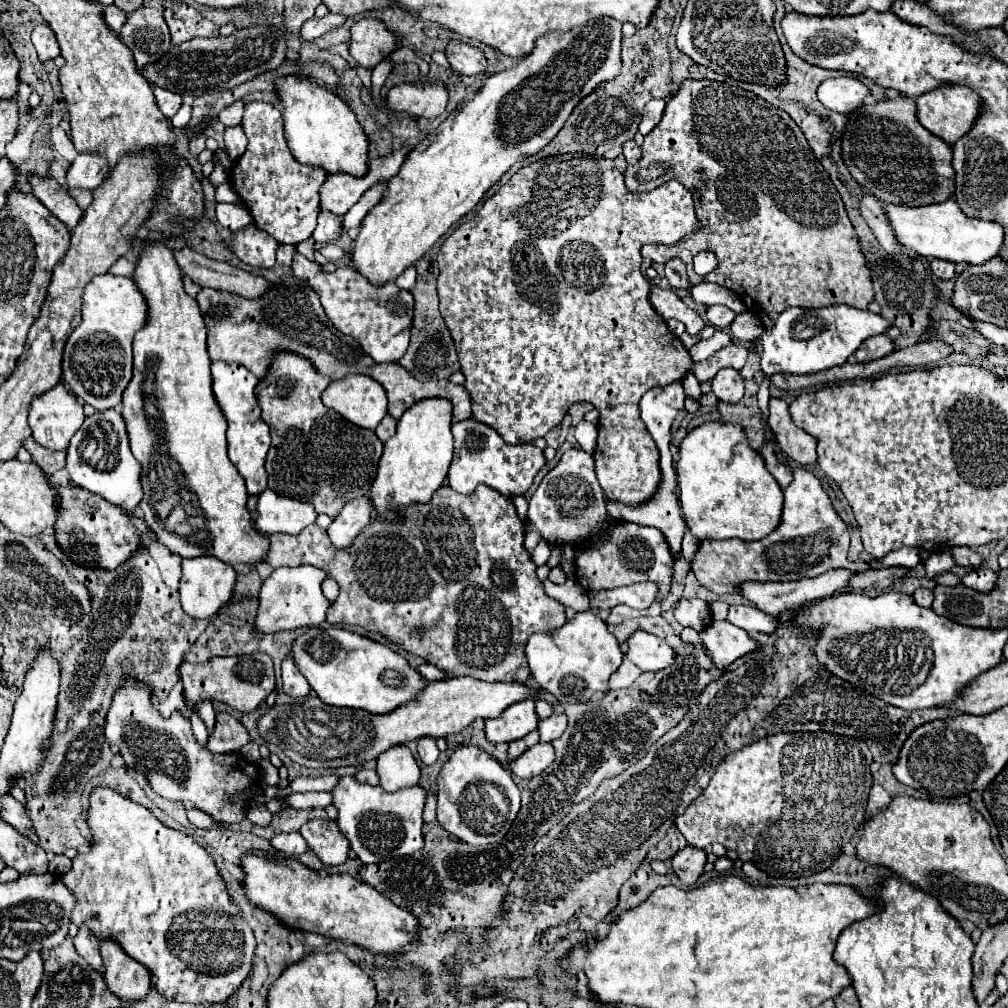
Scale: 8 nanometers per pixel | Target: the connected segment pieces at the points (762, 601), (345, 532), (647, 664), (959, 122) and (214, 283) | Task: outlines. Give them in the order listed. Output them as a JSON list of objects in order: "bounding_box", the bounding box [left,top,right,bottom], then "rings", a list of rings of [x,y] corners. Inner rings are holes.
[{"bounding_box":[739,568,851,614],"rings":[[[839,568],[839,570],[829,570],[827,574],[821,574],[817,578],[803,578],[797,582],[743,582],[743,586],[739,586],[739,594],[745,596],[759,610],[765,610],[767,614],[783,614],[783,612],[801,608],[807,602],[827,598],[837,590],[843,590],[849,578],[851,578],[851,572]]]},{"bounding_box":[327,498,373,548],"rings":[[[355,498],[355,502],[347,502],[333,524],[327,528],[331,542],[337,548],[345,548],[353,542],[353,538],[369,524],[373,514],[373,506],[369,498]]]},{"bounding_box":[627,630,675,672],"rings":[[[637,630],[629,638],[627,646],[629,646],[627,658],[633,664],[637,664],[643,672],[657,672],[675,662],[675,650],[665,640],[651,636],[649,632]]]},{"bounding_box":[915,84,979,144],"rings":[[[959,84],[939,86],[927,94],[921,94],[915,102],[917,102],[919,124],[925,126],[931,134],[945,140],[947,144],[955,144],[963,134],[967,134],[979,114],[979,96],[973,90]]]},{"bounding_box":[173,248,269,298],"rings":[[[183,248],[173,250],[181,272],[197,282],[201,288],[215,288],[233,294],[243,294],[245,298],[259,298],[269,288],[269,282],[261,276],[253,276],[245,270],[229,266],[225,262],[215,262],[197,254],[195,250]]]}]

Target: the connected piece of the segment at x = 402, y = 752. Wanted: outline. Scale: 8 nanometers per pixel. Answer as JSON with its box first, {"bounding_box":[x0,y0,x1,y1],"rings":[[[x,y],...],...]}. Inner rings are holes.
{"bounding_box":[377,746,419,792],"rings":[[[393,746],[377,758],[377,774],[385,792],[409,788],[419,782],[419,766],[405,746]]]}

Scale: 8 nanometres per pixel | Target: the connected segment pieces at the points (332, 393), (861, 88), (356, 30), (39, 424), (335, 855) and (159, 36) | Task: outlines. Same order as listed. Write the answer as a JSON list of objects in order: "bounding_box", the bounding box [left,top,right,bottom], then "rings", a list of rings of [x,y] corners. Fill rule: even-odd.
[{"bounding_box":[323,376,387,430],"rings":[[[347,376],[341,380],[333,380],[323,392],[323,404],[331,410],[337,410],[337,414],[347,418],[351,424],[367,430],[375,430],[387,414],[387,396],[383,394],[383,386],[367,376]]]},{"bounding_box":[817,76,869,114],"rings":[[[841,76],[821,82],[817,96],[825,108],[847,114],[863,104],[863,100],[869,96],[869,88],[853,76]]]},{"bounding_box":[349,16,395,68],"rings":[[[365,16],[351,26],[349,54],[363,68],[375,68],[383,58],[387,58],[395,48],[395,34],[387,26],[373,18]]]},{"bounding_box":[29,382,85,450],"rings":[[[59,382],[57,386],[53,386],[51,390],[35,396],[35,400],[31,400],[31,410],[29,410],[29,426],[33,432],[33,438],[49,448],[49,450],[67,450],[69,440],[73,438],[73,434],[79,430],[79,426],[83,424],[85,416],[83,416],[83,406],[79,404],[79,400],[75,398],[75,394],[63,384]]]},{"bounding_box":[301,820,349,864],"rings":[[[309,820],[301,828],[301,836],[323,864],[343,864],[347,860],[349,842],[333,820]]]},{"bounding_box":[119,8,171,68],"rings":[[[139,8],[131,12],[119,36],[133,52],[137,68],[157,62],[171,46],[167,22],[155,8]]]}]

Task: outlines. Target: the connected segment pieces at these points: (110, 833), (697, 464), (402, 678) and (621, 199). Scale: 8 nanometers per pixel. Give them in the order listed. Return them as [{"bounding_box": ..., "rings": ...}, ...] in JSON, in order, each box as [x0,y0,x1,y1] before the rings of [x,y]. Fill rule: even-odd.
[{"bounding_box":[63,786,255,1006],"rings":[[[97,786],[91,790],[89,796],[89,810],[87,810],[87,826],[91,828],[91,842],[89,842],[89,852],[87,854],[77,854],[71,862],[71,868],[63,874],[65,884],[75,892],[77,896],[77,906],[71,912],[71,922],[77,926],[87,926],[91,930],[91,934],[99,940],[113,940],[117,942],[123,952],[127,956],[131,956],[133,960],[141,962],[153,978],[153,986],[155,990],[167,998],[167,1000],[175,1000],[175,1002],[189,1002],[189,1004],[201,1004],[201,1006],[215,1006],[215,1004],[223,1004],[227,1000],[231,1000],[237,992],[237,988],[241,986],[241,982],[249,976],[251,972],[251,960],[253,960],[253,950],[255,950],[255,938],[253,938],[253,930],[249,928],[249,924],[243,920],[239,906],[231,900],[227,886],[219,874],[219,868],[215,866],[213,856],[201,846],[197,844],[189,834],[167,828],[165,824],[161,824],[145,806],[121,796],[119,792],[105,788],[105,786]]]},{"bounding_box":[679,422,783,542],"rings":[[[723,422],[701,424],[685,436],[679,450],[679,502],[687,528],[697,540],[741,538],[753,542],[779,526],[783,490],[767,472],[761,454],[747,444],[741,426]]]},{"bounding_box":[291,628,427,714],"rings":[[[309,628],[303,636],[299,636],[293,644],[291,656],[295,658],[297,666],[301,668],[303,676],[315,690],[315,694],[327,702],[329,706],[339,708],[359,708],[367,710],[371,714],[389,714],[389,710],[399,708],[403,702],[411,702],[427,682],[417,672],[415,666],[411,666],[401,654],[393,652],[389,646],[379,644],[367,636],[343,630],[343,628]]]},{"bounding_box":[437,154,747,506],"rings":[[[559,154],[551,158],[537,160],[525,168],[521,168],[507,184],[499,188],[499,192],[491,198],[485,200],[483,208],[473,216],[469,222],[461,224],[441,246],[437,254],[437,264],[439,264],[439,278],[437,278],[437,292],[439,292],[439,310],[441,316],[445,318],[451,336],[455,340],[455,348],[459,354],[461,362],[461,372],[465,374],[465,390],[471,396],[471,408],[473,408],[473,418],[495,428],[501,438],[507,444],[529,444],[541,436],[545,436],[549,430],[553,430],[557,424],[567,414],[567,408],[575,402],[591,402],[599,410],[599,438],[597,438],[597,448],[593,452],[595,456],[595,472],[597,480],[605,492],[607,498],[619,500],[623,504],[637,506],[653,496],[653,492],[659,486],[661,472],[659,472],[659,450],[653,448],[653,438],[647,432],[641,416],[639,416],[639,400],[641,396],[655,388],[655,386],[667,386],[671,382],[681,382],[689,372],[695,374],[699,382],[713,380],[713,376],[721,368],[735,368],[741,370],[747,362],[747,348],[741,344],[731,342],[729,346],[721,348],[713,356],[709,356],[703,362],[693,362],[689,350],[681,344],[681,340],[667,330],[665,320],[649,306],[649,280],[641,274],[641,246],[643,244],[675,244],[679,242],[685,234],[691,234],[693,230],[699,228],[699,220],[693,210],[693,198],[691,192],[681,184],[681,182],[665,182],[663,186],[635,194],[629,192],[625,186],[623,174],[615,168],[613,160],[595,156],[595,154]]]}]

